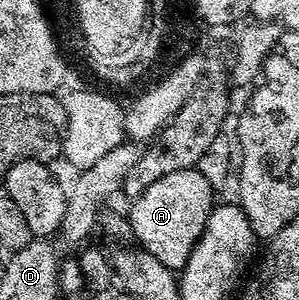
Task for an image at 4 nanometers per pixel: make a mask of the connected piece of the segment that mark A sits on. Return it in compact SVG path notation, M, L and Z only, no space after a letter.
M196 167L181 169L177 171L176 175L169 173L166 177L159 178L144 193L131 200L132 212L128 211L126 216L133 227L135 242L140 242L137 244L142 245L143 250L158 257L158 261L162 261L164 267L169 267L171 271L177 273L183 271L194 245L206 229L206 221L214 206L212 196L214 199L214 190L210 182L206 181L206 178Z

